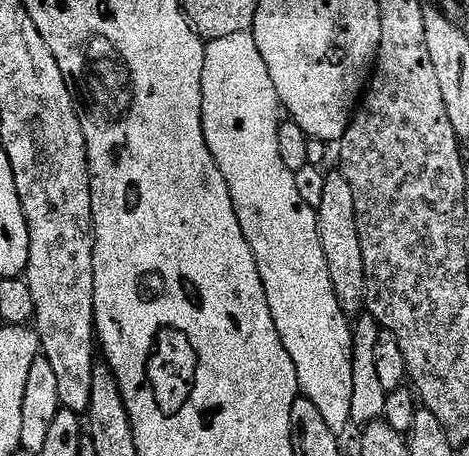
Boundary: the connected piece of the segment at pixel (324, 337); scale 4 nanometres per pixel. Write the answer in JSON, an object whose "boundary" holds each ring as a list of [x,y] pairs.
{"boundary":[[[253,32],[240,35],[224,35],[224,39],[206,42],[204,51],[204,71],[202,72],[202,126],[208,151],[212,151],[212,159],[216,159],[216,167],[220,167],[220,175],[224,175],[224,183],[228,183],[228,191],[232,195],[232,207],[236,207],[236,219],[240,219],[240,231],[244,231],[244,239],[248,239],[248,247],[252,247],[252,255],[256,259],[256,267],[260,271],[260,279],[264,283],[264,295],[268,295],[268,307],[272,311],[272,319],[276,323],[276,331],[280,331],[280,339],[284,343],[284,351],[292,355],[292,363],[296,363],[296,375],[301,396],[309,399],[320,411],[324,423],[332,427],[336,434],[345,434],[346,428],[351,428],[351,396],[352,396],[352,353],[353,333],[351,320],[346,317],[336,293],[332,291],[332,279],[328,275],[328,259],[324,259],[324,247],[320,247],[318,234],[318,214],[304,199],[300,199],[300,191],[296,191],[294,173],[284,167],[280,160],[280,139],[278,127],[280,124],[280,102],[276,95],[276,87],[272,87],[272,75],[268,75],[268,63],[264,63],[264,55],[260,55],[260,47],[256,47]]]}

